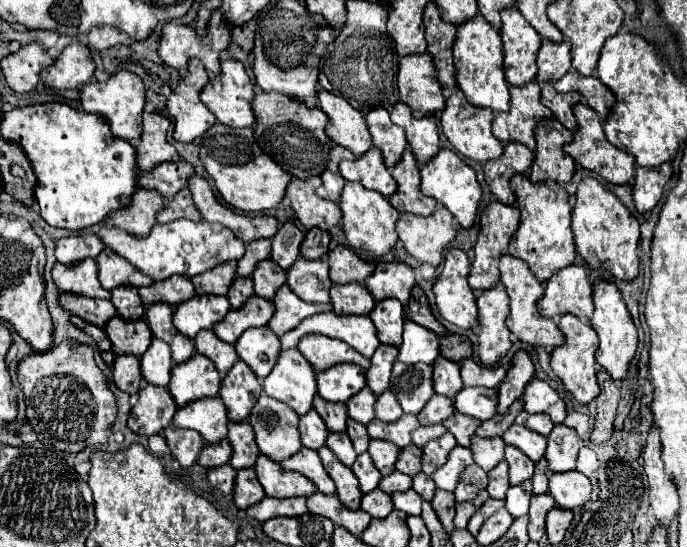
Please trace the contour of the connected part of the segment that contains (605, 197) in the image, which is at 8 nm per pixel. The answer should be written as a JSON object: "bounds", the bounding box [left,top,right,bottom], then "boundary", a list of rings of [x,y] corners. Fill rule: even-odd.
{"bounds":[572,177,640,281],"boundary":[[[584,177],[578,185],[576,205],[572,211],[572,231],[576,241],[576,251],[582,255],[588,267],[604,269],[620,281],[632,281],[640,275],[640,259],[636,255],[640,239],[638,219],[620,203],[620,199],[604,189],[594,177]]]}

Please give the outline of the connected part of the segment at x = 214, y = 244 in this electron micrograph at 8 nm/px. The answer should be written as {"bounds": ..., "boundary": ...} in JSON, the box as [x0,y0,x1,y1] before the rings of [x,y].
{"bounds":[98,219,244,281],"boundary":[[[180,219],[180,221],[172,221],[172,223],[156,223],[150,231],[148,237],[138,239],[132,237],[130,233],[118,229],[118,227],[102,227],[98,231],[98,237],[102,239],[102,243],[116,251],[120,257],[128,259],[136,269],[144,271],[144,275],[152,277],[154,281],[164,281],[172,275],[186,275],[186,277],[194,277],[200,275],[224,261],[230,259],[240,259],[244,255],[244,243],[240,243],[240,239],[236,239],[236,235],[232,235],[232,231],[228,231],[228,227],[220,225],[220,223],[208,223],[208,221],[188,221],[188,219]]]}

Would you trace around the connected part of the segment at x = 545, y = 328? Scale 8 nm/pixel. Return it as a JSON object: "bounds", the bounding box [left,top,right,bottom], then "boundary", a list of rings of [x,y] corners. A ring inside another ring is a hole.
{"bounds":[500,255,564,347],"boundary":[[[502,255],[500,257],[500,281],[504,283],[510,295],[510,315],[506,319],[506,325],[514,333],[514,337],[534,347],[560,347],[564,343],[564,335],[552,319],[546,319],[540,315],[538,299],[544,297],[544,285],[538,283],[538,279],[532,275],[528,265],[524,265],[524,261],[512,255]]]}

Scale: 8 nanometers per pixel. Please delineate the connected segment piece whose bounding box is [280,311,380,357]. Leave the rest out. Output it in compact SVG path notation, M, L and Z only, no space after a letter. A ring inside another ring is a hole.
M330 311L330 313L312 315L308 319L304 319L292 331L284 333L280 337L282 349L296 347L298 341L308 333L320 333L320 335L326 335L326 337L346 341L350 347L354 347L364 357L370 357L380 345L374 323L368 315L366 317L364 315L360 315L360 317L358 315L342 317L342 315L336 315L334 311Z

